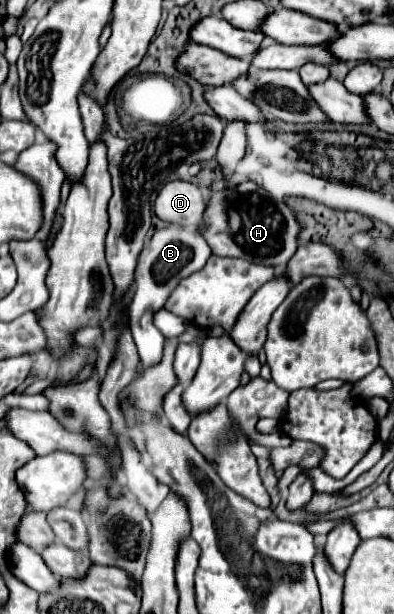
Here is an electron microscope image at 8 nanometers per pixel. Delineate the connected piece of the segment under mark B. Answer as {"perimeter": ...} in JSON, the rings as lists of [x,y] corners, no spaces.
{"perimeter":[[[167,226],[161,228],[153,234],[149,244],[143,248],[143,254],[139,256],[139,264],[135,270],[135,292],[133,292],[133,302],[129,306],[129,328],[135,340],[135,346],[139,350],[139,358],[143,366],[155,366],[161,362],[163,356],[163,344],[165,336],[151,324],[153,312],[163,308],[165,298],[177,282],[197,270],[201,270],[211,256],[211,248],[207,242],[193,234],[193,230],[185,230],[181,226]]]}

